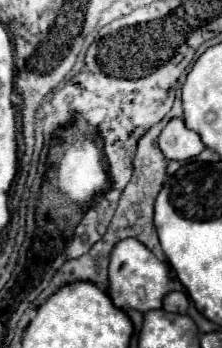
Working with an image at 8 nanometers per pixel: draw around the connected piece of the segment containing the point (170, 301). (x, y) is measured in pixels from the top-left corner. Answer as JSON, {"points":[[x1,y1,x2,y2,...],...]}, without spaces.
{"points":[[170,292,170,294,166,294,162,308,168,310,168,312,186,314,186,310,188,310,188,296,184,292]]}

